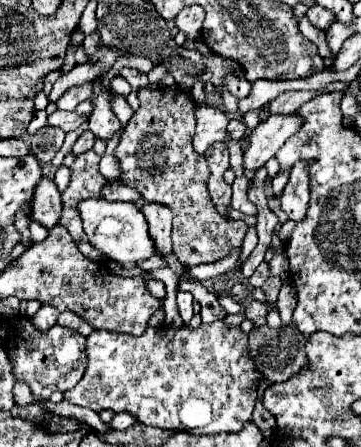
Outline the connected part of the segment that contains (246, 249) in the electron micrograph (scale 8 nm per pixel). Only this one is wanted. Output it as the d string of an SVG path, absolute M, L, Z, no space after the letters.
M249 227L247 235L245 235L245 241L243 241L243 245L241 245L239 265L243 265L243 263L249 259L249 255L251 255L251 253L253 253L253 249L255 249L255 245L257 245L257 231L255 231L253 227Z

